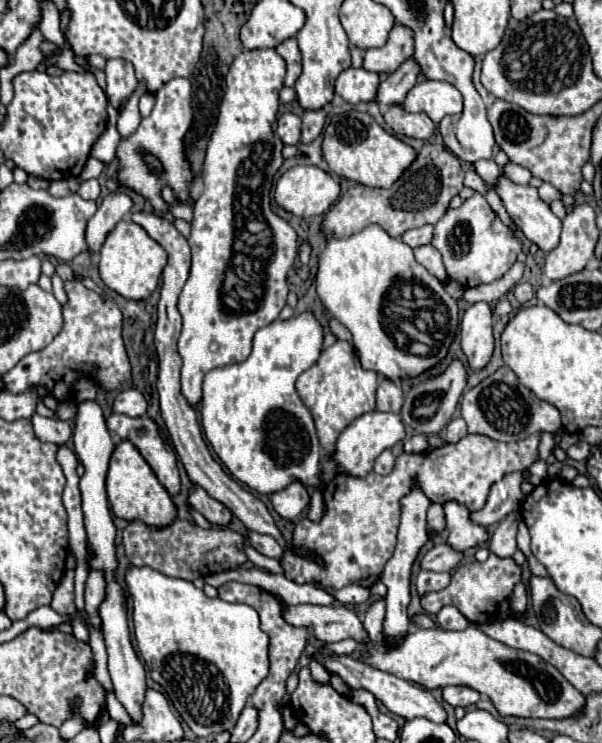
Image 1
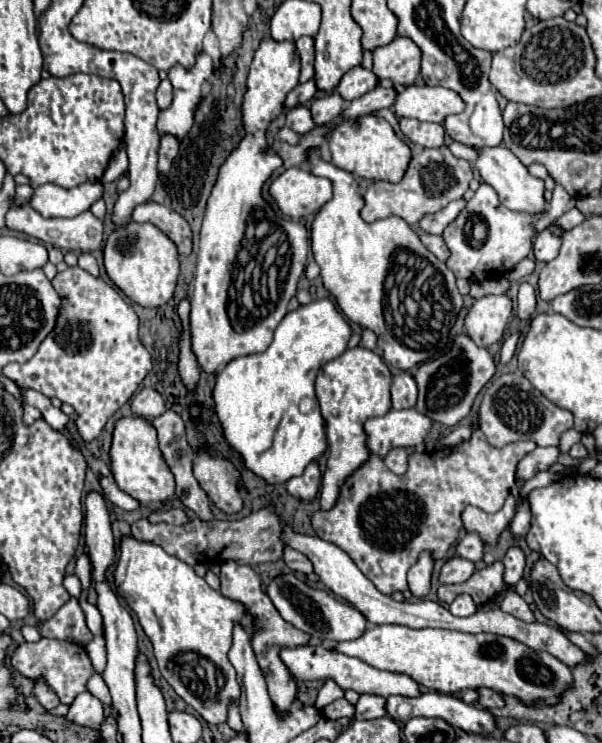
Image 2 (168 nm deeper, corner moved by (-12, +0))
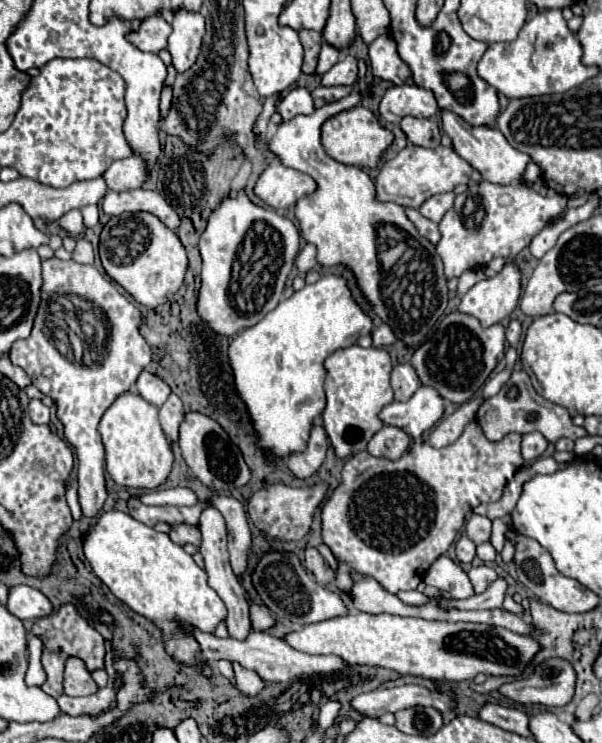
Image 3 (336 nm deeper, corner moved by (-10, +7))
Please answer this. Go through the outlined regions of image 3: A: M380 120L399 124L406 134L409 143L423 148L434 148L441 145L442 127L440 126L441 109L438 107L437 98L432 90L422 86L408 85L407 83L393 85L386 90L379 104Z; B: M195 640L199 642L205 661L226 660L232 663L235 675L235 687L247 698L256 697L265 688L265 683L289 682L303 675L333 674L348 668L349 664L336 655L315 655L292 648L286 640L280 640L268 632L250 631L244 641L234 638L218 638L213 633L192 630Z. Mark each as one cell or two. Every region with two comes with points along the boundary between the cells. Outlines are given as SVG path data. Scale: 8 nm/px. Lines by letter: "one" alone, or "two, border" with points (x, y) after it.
A: two, border (437, 118), (421, 118), (414, 115), (406, 115), (399, 123)
B: two, border (232, 663), (237, 661), (247, 669), (253, 669), (265, 682)

